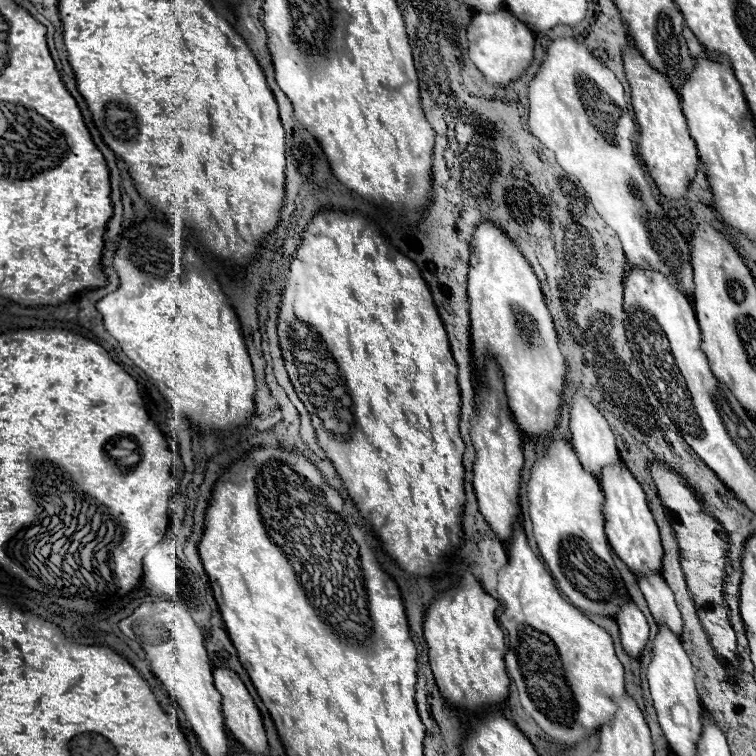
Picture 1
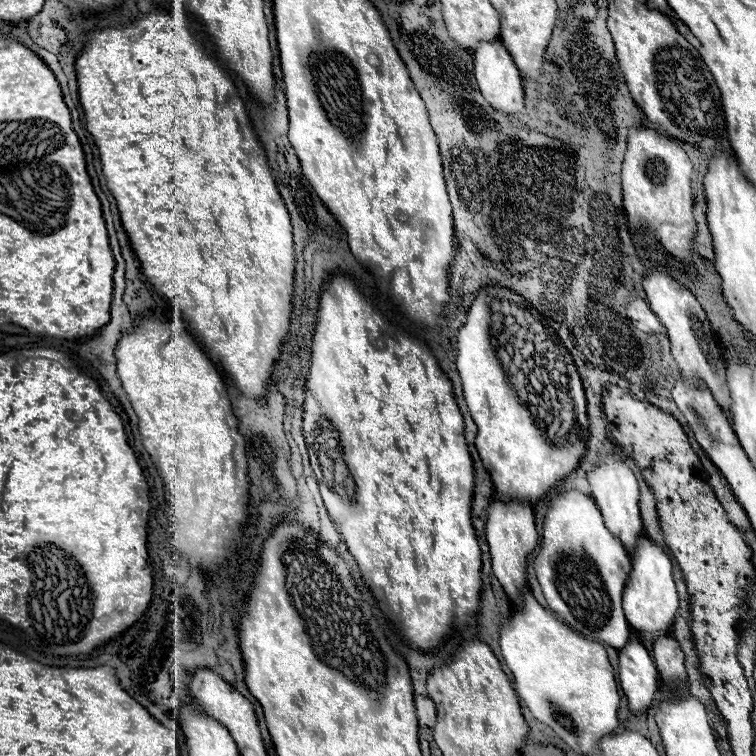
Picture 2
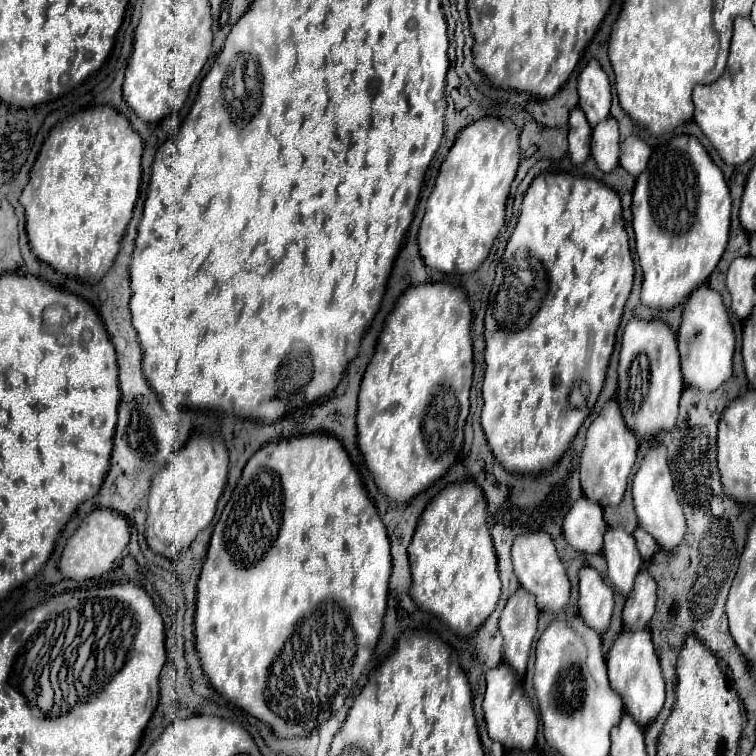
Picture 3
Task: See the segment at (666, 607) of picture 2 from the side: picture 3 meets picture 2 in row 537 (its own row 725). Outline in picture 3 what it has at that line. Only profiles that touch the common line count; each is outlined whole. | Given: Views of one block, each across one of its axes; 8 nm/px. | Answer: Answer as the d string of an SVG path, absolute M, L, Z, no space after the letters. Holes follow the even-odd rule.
M622 630L606 656L610 686L620 694L624 708L644 728L648 726L664 704L664 678L658 656L652 646L648 630Z

